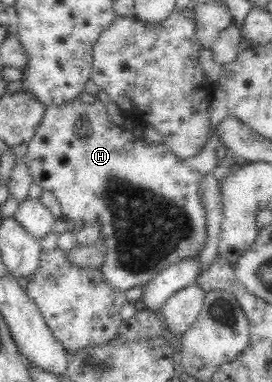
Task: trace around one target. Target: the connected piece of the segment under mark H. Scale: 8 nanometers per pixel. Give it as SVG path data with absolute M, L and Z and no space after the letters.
M215 83L216 88L214 88L214 94L212 94L212 102L210 102L210 112L211 117L211 130L213 130L213 138L206 143L202 150L195 154L192 158L187 158L186 160L178 159L174 151L167 149L162 143L150 143L145 139L136 138L133 134L121 126L116 126L111 118L108 116L106 108L100 100L88 94L88 92L83 92L76 100L68 102L68 104L62 104L62 106L46 106L44 111L44 118L34 134L34 138L28 142L27 152L22 157L21 160L25 161L28 172L33 178L33 182L36 182L42 191L48 191L54 194L54 197L58 200L61 207L62 218L65 220L72 220L72 222L78 222L82 220L86 224L97 224L101 226L99 230L99 238L105 246L105 257L103 258L102 264L100 266L103 279L114 288L124 292L129 288L134 288L134 286L145 285L149 280L152 280L156 274L161 270L168 268L168 266L188 259L198 259L202 248L206 242L206 209L201 202L201 190L202 180L206 178L206 174L214 172L214 168L221 164L221 161L216 157L216 148L220 145L220 139L216 135L216 126L224 120L224 118L229 117L229 110L227 107L227 101L224 95L224 91L220 88L220 84Z

